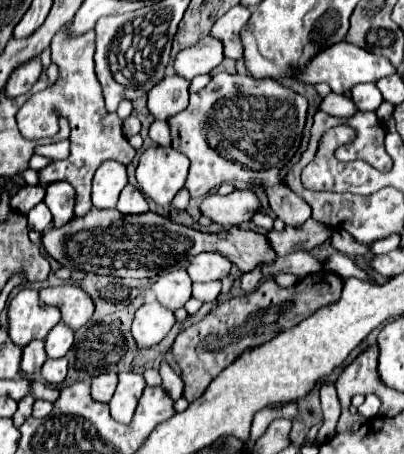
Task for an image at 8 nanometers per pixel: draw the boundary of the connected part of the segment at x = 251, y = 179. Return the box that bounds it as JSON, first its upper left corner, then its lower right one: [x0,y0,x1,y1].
[167,74,309,226]

